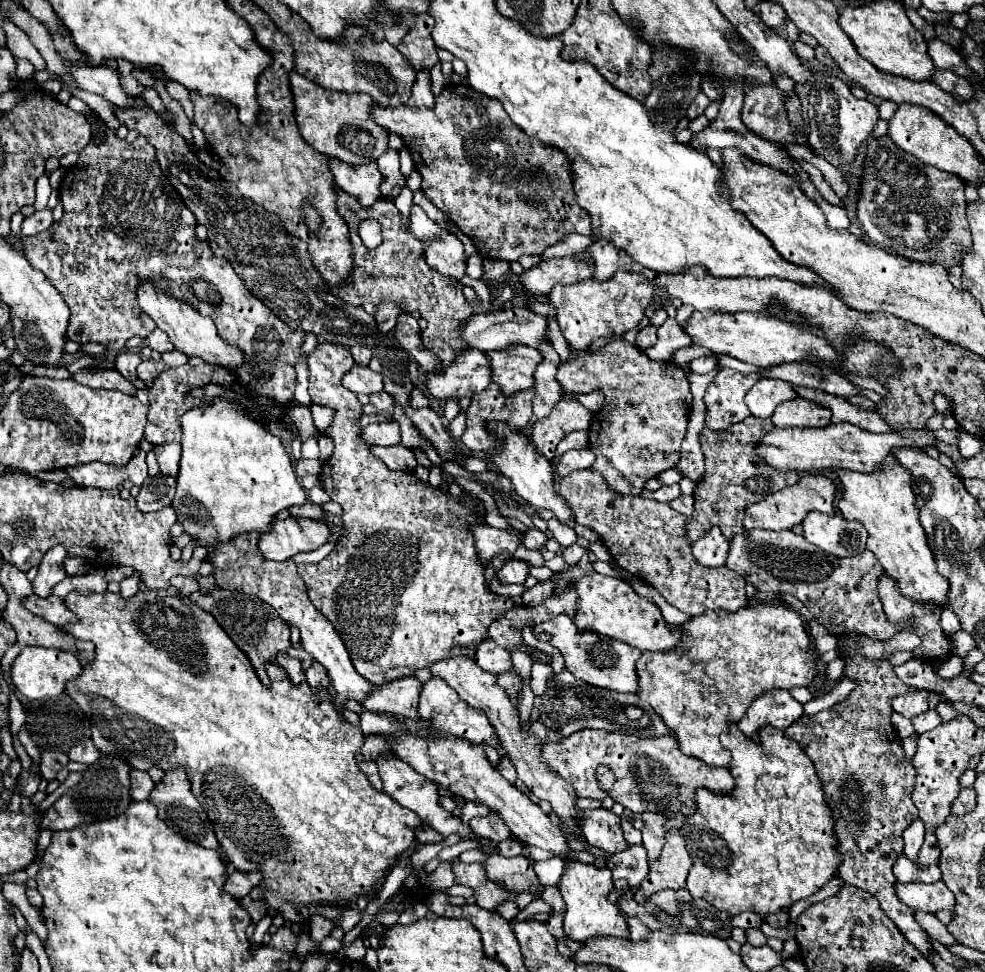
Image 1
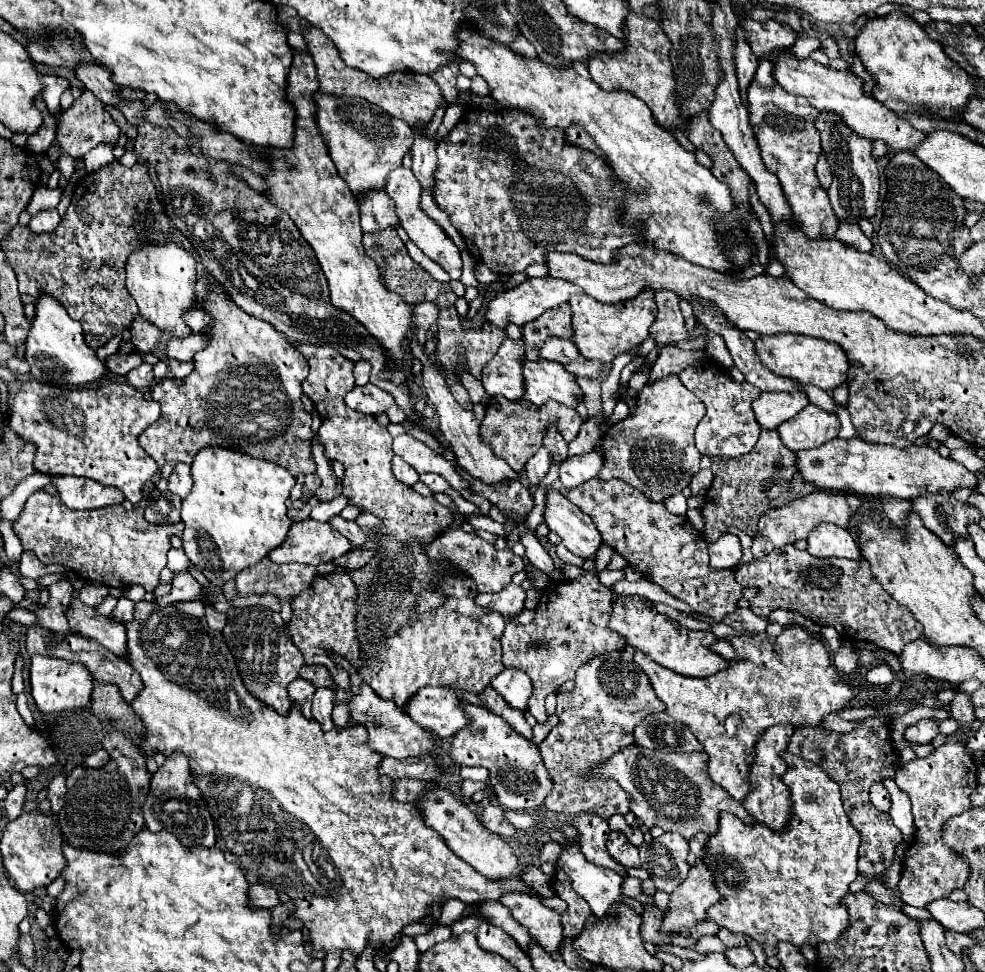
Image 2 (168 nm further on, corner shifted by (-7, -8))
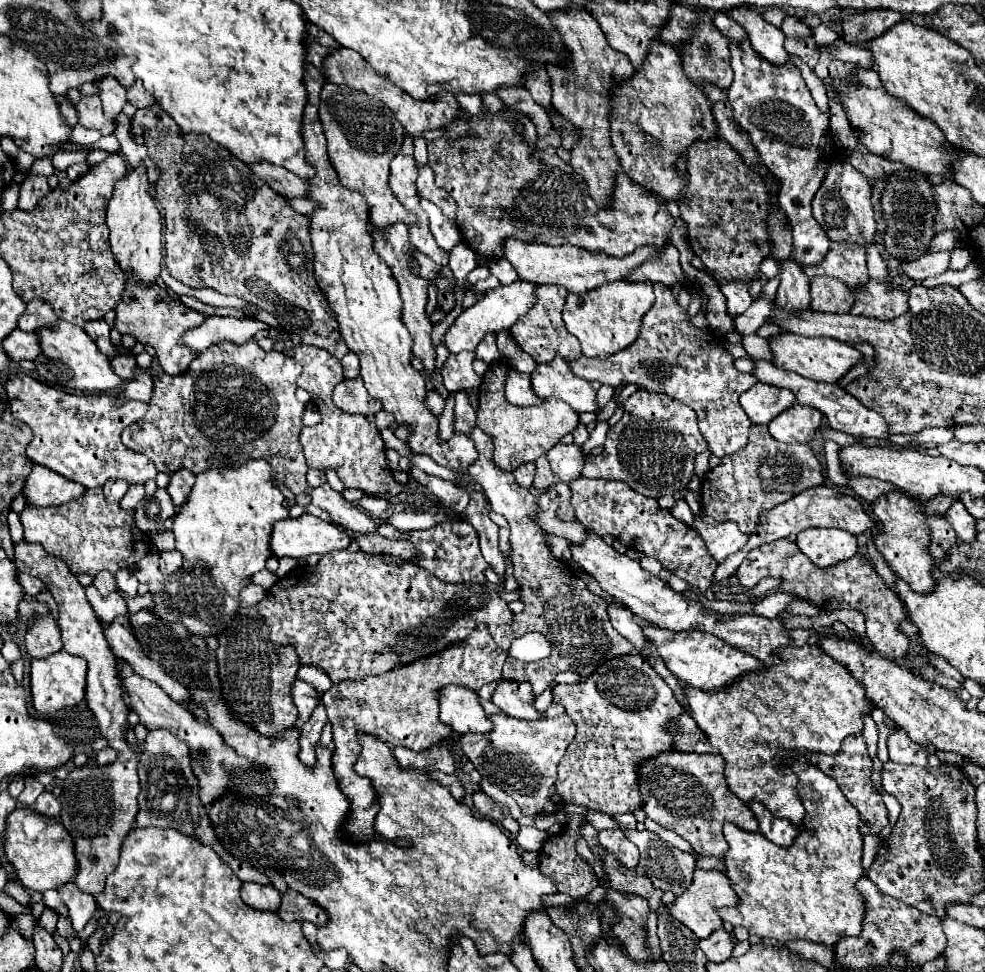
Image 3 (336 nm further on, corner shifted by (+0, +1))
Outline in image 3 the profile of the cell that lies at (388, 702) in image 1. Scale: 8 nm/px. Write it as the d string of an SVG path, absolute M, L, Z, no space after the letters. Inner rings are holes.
M445 687L445 691L439 691L439 705L439 719L451 725L457 735L489 733L493 729L491 719L479 703L479 695L469 687Z

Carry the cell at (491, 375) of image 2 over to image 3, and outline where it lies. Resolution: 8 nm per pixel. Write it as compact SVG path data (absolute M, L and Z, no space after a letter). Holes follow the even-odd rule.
M509 371L507 381L505 381L505 395L507 401L519 407L531 407L531 405L541 405L545 399L539 399L531 387L531 375L519 373L519 371Z

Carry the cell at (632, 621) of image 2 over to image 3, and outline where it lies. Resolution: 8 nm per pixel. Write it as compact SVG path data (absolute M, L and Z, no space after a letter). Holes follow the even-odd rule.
M645 627L643 629L645 637L649 637L661 659L665 661L667 669L681 681L687 683L691 687L697 687L701 691L719 691L725 689L729 683L733 683L737 677L745 675L745 673L755 673L763 669L763 663L757 661L755 657L751 657L749 653L737 649L737 647L729 647L729 643L721 643L719 637L715 635L707 635L705 631L665 631L659 627ZM697 647L699 647L699 655L697 655Z

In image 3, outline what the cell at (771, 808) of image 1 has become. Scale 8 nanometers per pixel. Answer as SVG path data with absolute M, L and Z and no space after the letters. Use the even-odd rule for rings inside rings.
M793 763L793 771L799 777L797 791L807 809L805 829L797 835L795 843L785 849L777 847L769 839L759 833L749 833L733 823L725 823L725 839L729 843L729 851L725 855L725 865L729 879L733 881L733 889L737 891L741 903L737 907L721 909L723 921L729 921L733 927L745 927L749 935L771 937L779 943L789 943L793 939L813 941L821 945L835 945L843 937L861 933L861 925L865 919L865 899L857 891L855 883L865 875L861 857L863 857L863 835L859 831L859 813L845 799L841 789L833 779L821 773L817 767L807 763Z

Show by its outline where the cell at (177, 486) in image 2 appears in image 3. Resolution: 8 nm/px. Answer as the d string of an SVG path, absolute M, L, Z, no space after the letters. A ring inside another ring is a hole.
M179 469L179 471L171 473L171 483L169 483L169 487L167 487L167 493L171 495L175 507L185 505L185 501L187 501L187 497L189 497L189 491L191 491L193 483L195 483L195 475L193 475L191 471Z

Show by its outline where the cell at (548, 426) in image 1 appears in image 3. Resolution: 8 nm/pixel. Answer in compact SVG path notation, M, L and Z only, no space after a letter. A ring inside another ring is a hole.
M535 463L517 467L517 471L513 471L513 475L515 475L517 485L521 485L525 489L531 489L531 483L533 483L533 477L535 477Z

